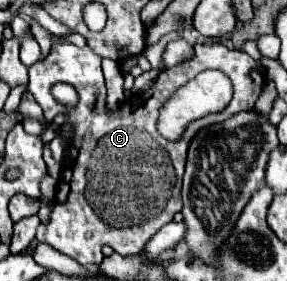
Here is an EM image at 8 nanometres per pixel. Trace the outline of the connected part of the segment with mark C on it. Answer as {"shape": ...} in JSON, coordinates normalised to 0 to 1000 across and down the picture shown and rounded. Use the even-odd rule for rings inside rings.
{"shape":[[[199,153],[150,217],[101,238],[101,324],[115,324],[129,367],[192,395],[185,409],[233,409],[226,438],[254,452],[213,630],[199,644],[199,722],[178,758],[178,794],[129,808],[136,858],[171,865],[282,943],[338,943],[359,922],[359,872],[387,872],[415,907],[491,900],[526,836],[631,751],[631,630],[659,502],[693,459],[791,423],[826,395],[875,388],[923,295],[923,267],[854,181],[791,174],[770,153],[672,160],[672,174],[679,196],[666,210],[568,253],[519,324],[443,345],[456,359],[436,359],[401,402],[380,402],[366,381],[373,313],[352,238],[359,210],[310,160],[282,174],[240,153]],[[714,246],[791,260],[819,317],[805,367],[770,402],[666,431],[631,495],[589,502],[561,488],[547,466],[561,381],[631,302]],[[199,288],[261,302],[282,345],[261,388],[206,374],[178,345],[171,317]]]}

